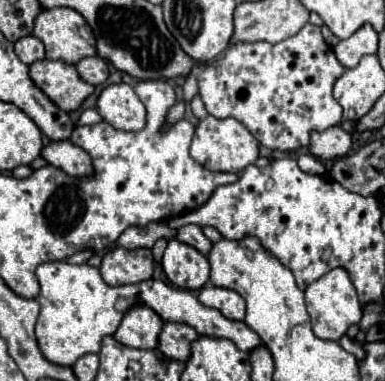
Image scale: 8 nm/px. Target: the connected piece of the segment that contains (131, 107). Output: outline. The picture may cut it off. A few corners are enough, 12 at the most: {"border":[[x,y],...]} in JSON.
{"border":[[130,84],[106,86],[96,110],[118,130],[142,130],[146,108]]}

